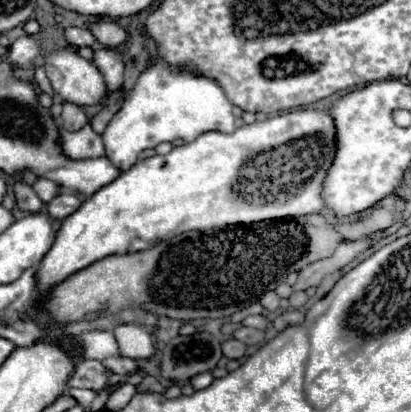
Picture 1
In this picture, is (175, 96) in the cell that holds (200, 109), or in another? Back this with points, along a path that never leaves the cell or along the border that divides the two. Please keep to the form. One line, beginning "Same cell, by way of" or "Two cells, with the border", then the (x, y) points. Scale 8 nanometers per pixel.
Same cell, by way of (188, 99)

